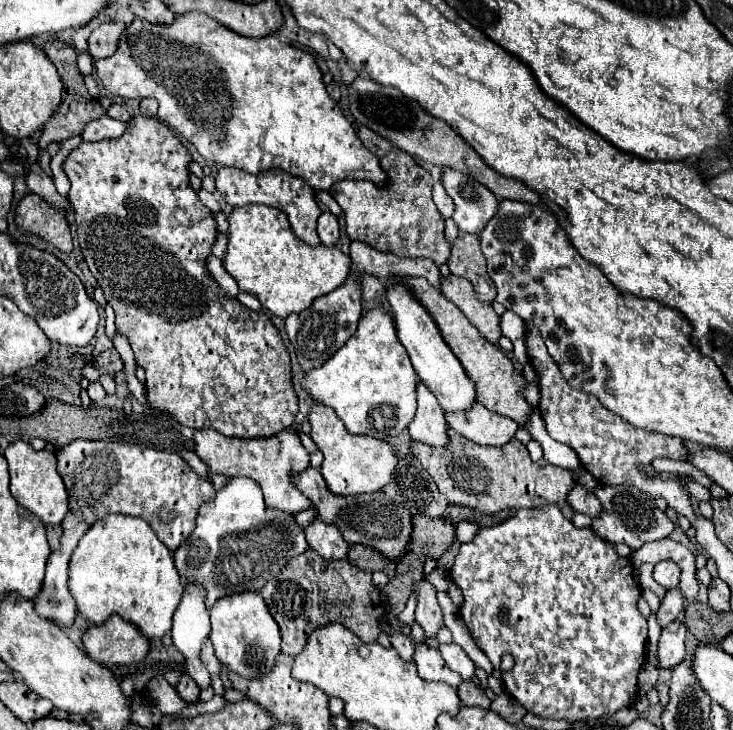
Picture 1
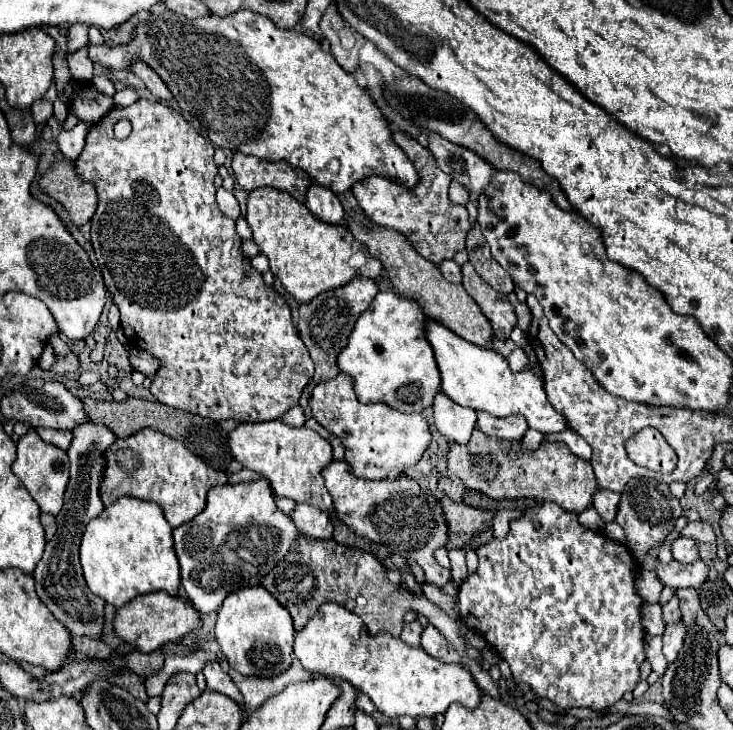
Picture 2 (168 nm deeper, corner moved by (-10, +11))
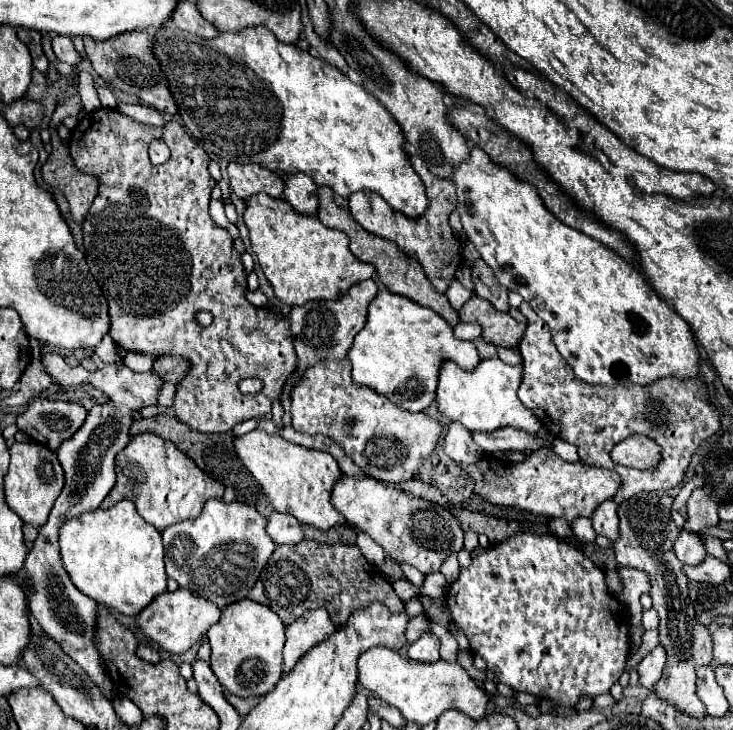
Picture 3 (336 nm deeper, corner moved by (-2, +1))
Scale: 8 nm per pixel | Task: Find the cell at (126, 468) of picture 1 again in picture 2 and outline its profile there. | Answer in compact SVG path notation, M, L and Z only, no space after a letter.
M143 429L127 439L115 441L107 451L107 469L101 481L101 501L109 507L123 495L161 505L171 527L191 521L205 509L207 491L227 481L225 473L215 471L203 459L195 457L181 441L175 441L155 429Z

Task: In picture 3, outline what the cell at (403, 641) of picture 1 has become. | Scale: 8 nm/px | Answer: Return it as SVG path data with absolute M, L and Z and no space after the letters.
M417 615L413 619L409 619L409 625L407 625L407 631L405 631L405 639L407 639L407 645L415 643L423 633L429 631L429 623L425 619L425 615Z

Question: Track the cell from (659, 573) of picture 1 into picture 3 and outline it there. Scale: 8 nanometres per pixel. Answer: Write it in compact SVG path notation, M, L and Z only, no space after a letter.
M685 529L675 539L673 551L683 565L699 565L707 555L705 547L703 547L703 539L697 533L691 533Z

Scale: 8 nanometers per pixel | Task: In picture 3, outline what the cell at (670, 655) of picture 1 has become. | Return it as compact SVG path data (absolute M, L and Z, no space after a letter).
M655 647L649 655L645 655L645 659L637 665L637 671L639 671L639 681L641 681L641 687L653 687L657 683L657 679L661 677L661 671L663 671L663 665L667 661L667 653L665 653L665 647Z

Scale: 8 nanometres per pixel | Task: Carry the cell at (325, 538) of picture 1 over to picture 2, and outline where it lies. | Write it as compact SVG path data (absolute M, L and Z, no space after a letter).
M297 503L289 515L293 525L297 525L301 535L315 539L329 539L333 535L333 525L329 521L329 511L315 509L307 503Z

